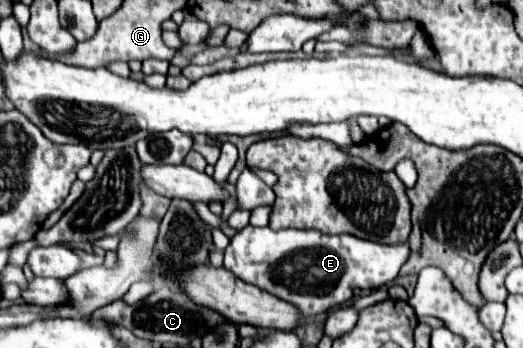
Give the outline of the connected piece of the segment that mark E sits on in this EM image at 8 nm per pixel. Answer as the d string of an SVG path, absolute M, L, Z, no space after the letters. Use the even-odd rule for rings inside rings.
M248 225L230 239L224 251L224 267L238 279L290 301L306 317L316 317L334 305L350 301L356 287L372 291L392 283L408 257L408 243L384 245L354 235L326 235L316 229L274 231L270 227Z

